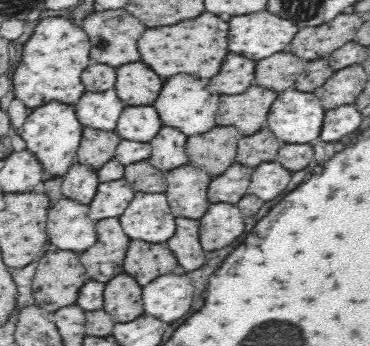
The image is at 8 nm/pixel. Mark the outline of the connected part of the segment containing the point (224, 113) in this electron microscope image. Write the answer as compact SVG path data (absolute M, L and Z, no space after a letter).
M250 87L240 95L222 95L216 125L232 125L242 135L254 135L266 125L272 101L278 93L262 87Z

